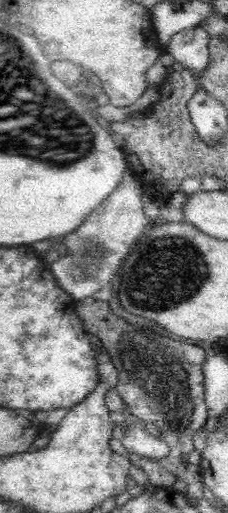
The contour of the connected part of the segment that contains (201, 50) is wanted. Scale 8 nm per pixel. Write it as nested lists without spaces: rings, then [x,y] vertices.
[[[200,24],[180,30],[165,50],[170,65],[187,68],[201,76],[210,60],[210,39]]]

